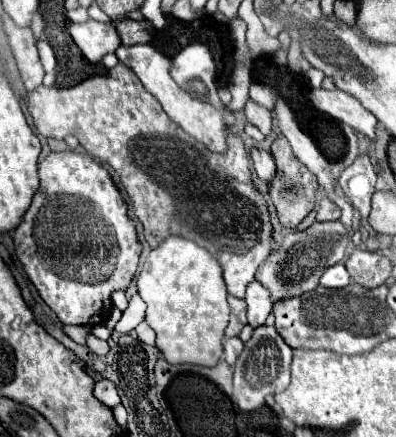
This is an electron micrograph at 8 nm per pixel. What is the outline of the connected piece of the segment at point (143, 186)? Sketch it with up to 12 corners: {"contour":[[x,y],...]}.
{"contour":[[123,63],[27,97],[111,165],[145,239],[193,239],[229,295],[273,249],[245,143],[169,121]]}

